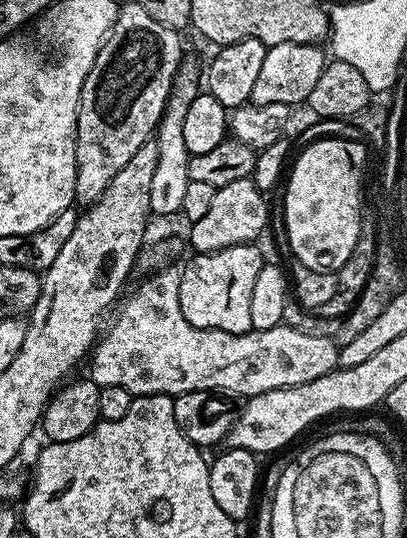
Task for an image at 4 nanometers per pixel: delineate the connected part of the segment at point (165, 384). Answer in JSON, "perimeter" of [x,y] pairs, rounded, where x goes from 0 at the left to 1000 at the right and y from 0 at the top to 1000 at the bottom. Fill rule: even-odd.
{"perimeter":[[[398,494],[388,504],[361,511],[349,517],[349,522],[329,535],[329,545],[319,552],[312,548],[307,556],[297,559],[300,574],[290,580],[290,589],[280,595],[280,604],[270,612],[248,619],[246,630],[233,638],[226,649],[226,660],[219,664],[216,678],[221,677],[221,691],[216,691],[216,703],[229,714],[241,716],[243,721],[260,719],[302,719],[305,725],[314,725],[327,738],[334,736],[423,736],[432,738],[455,729],[511,729],[518,732],[545,732],[536,729],[577,729],[580,734],[602,738],[607,732],[631,730],[636,725],[651,721],[715,721],[730,714],[744,714],[747,710],[767,710],[776,703],[786,703],[796,695],[806,695],[816,686],[830,682],[830,649],[833,641],[823,638],[818,630],[806,628],[808,623],[794,621],[786,625],[769,625],[767,621],[742,621],[737,613],[713,612],[703,602],[683,602],[668,613],[649,613],[631,619],[629,630],[634,639],[644,647],[654,647],[654,706],[644,699],[624,699],[624,691],[614,686],[614,677],[604,669],[624,669],[634,662],[634,654],[624,649],[624,639],[614,634],[612,623],[602,625],[572,625],[558,617],[543,617],[541,613],[521,613],[518,610],[484,610],[472,606],[472,599],[462,599],[462,591],[452,591],[452,584],[442,576],[442,517],[447,515],[445,504],[428,494]]]}

